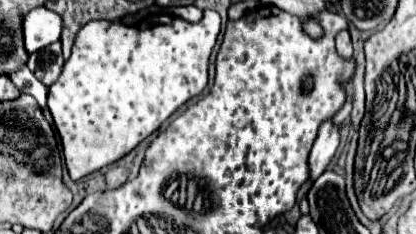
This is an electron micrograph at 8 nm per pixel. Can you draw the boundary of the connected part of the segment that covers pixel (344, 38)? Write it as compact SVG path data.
M345 29L345 31L339 31L339 33L337 33L337 37L335 37L335 41L337 41L337 51L339 51L339 55L341 55L341 57L351 57L351 55L353 55L351 35L349 35L349 31L347 31L347 29Z

